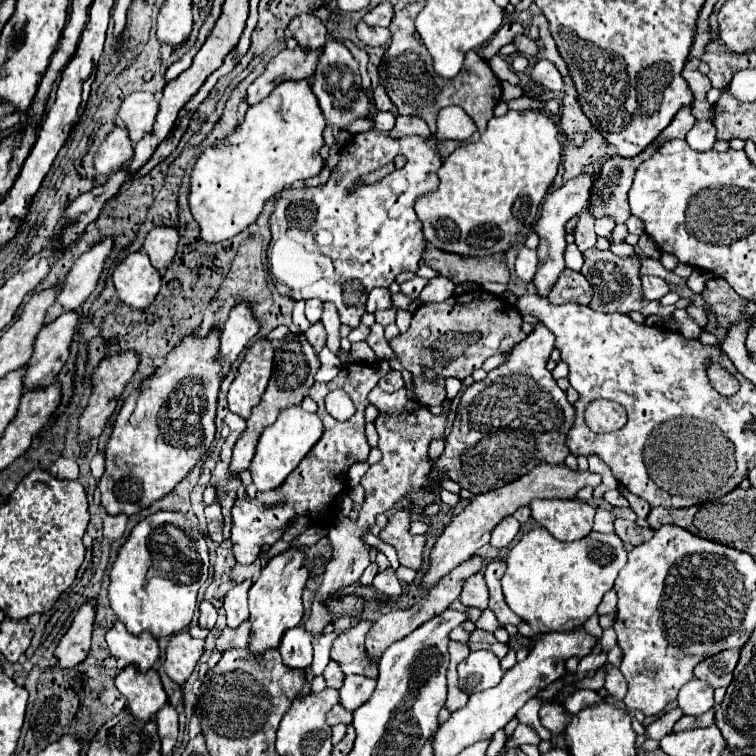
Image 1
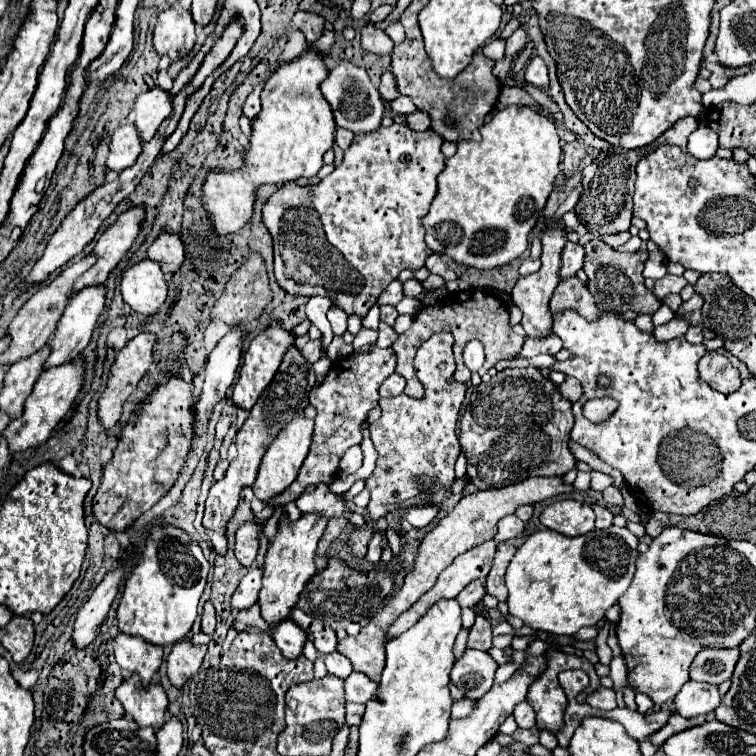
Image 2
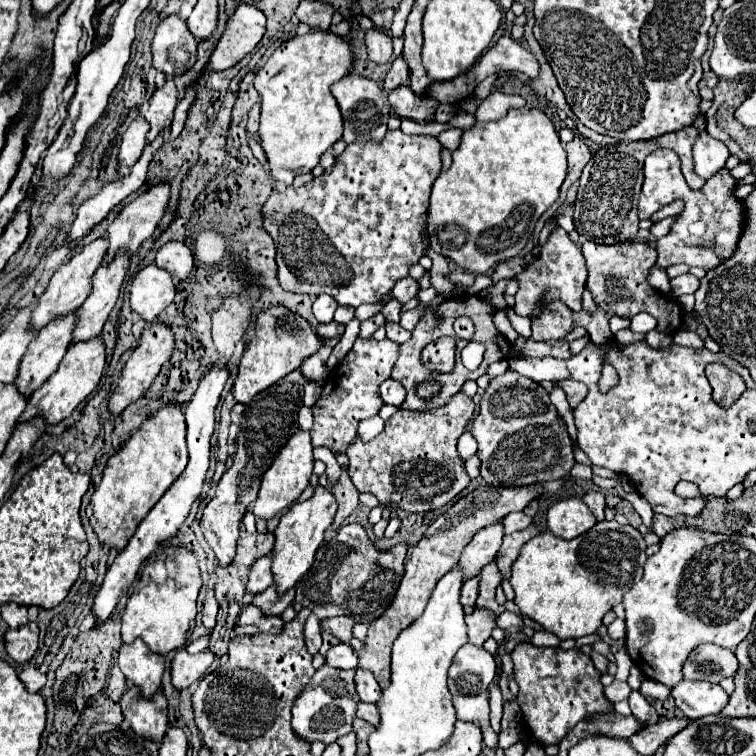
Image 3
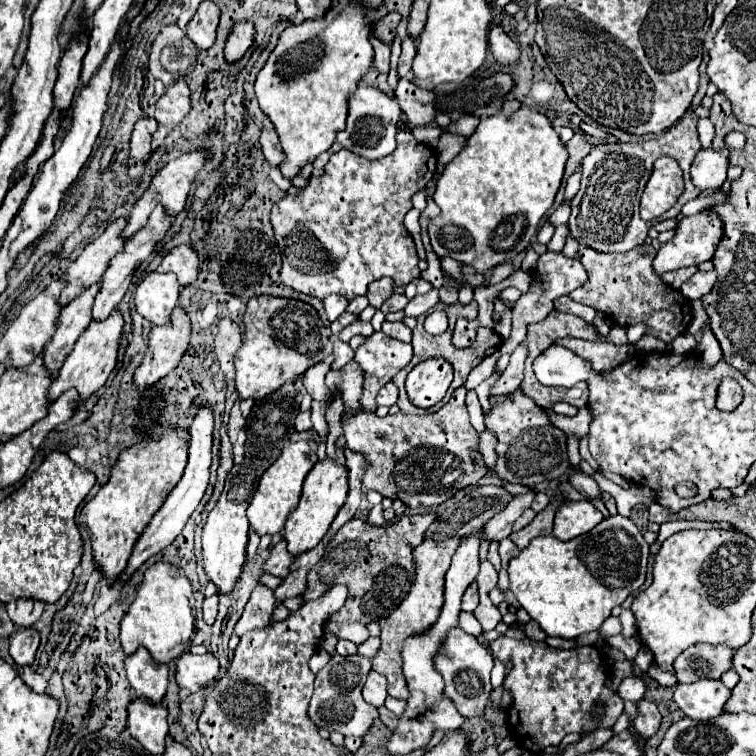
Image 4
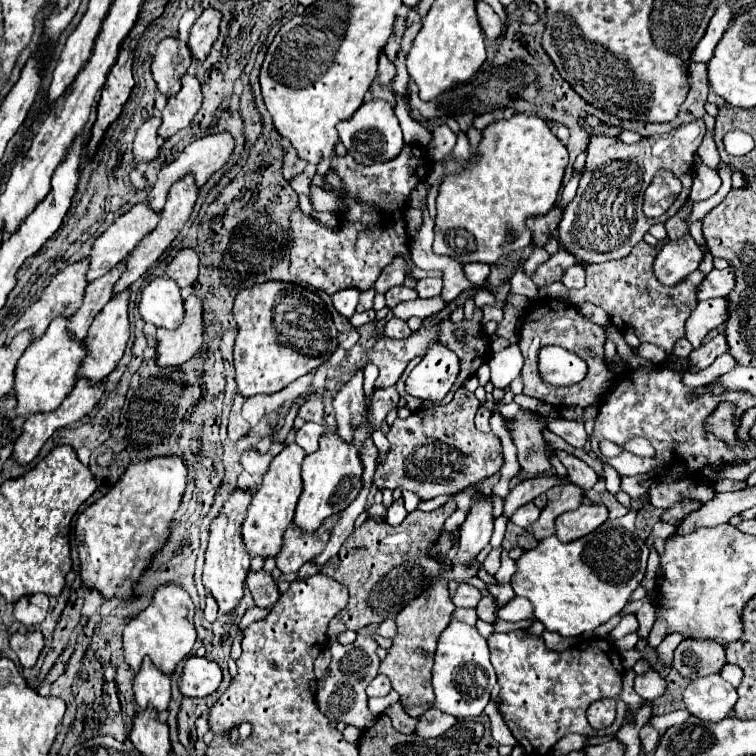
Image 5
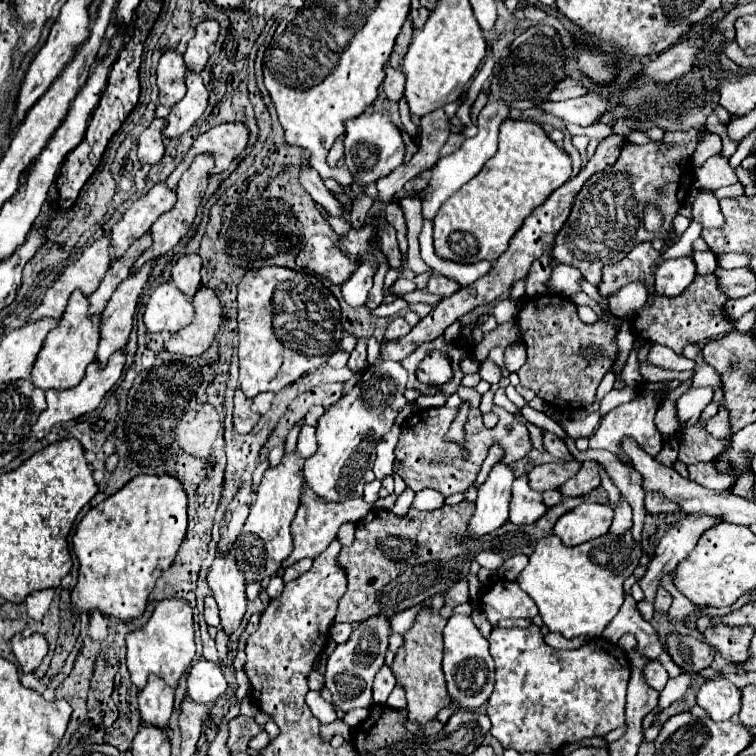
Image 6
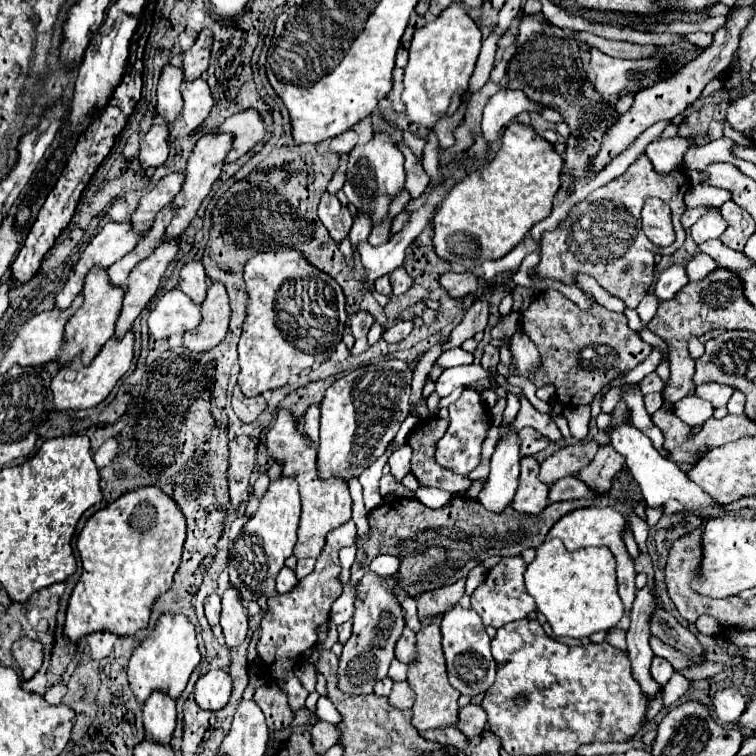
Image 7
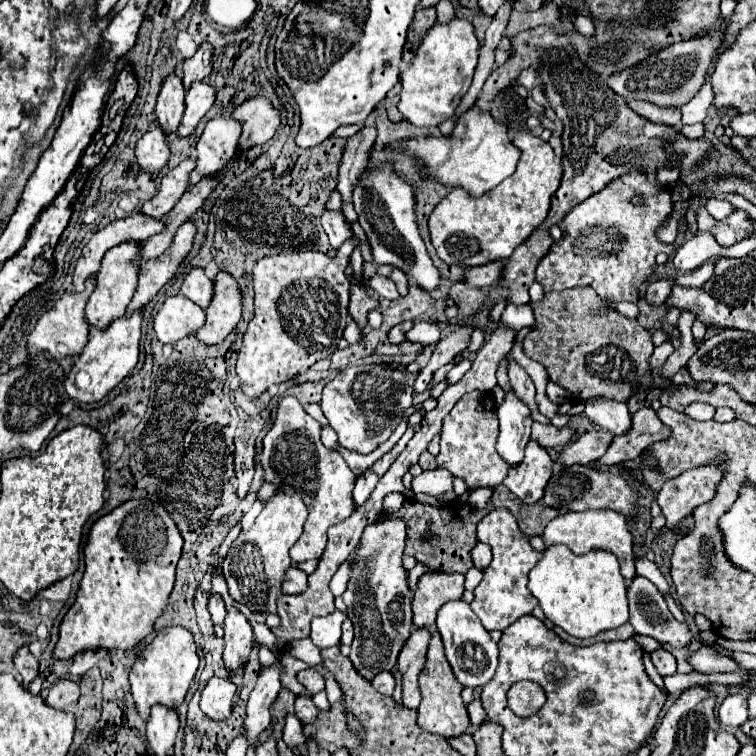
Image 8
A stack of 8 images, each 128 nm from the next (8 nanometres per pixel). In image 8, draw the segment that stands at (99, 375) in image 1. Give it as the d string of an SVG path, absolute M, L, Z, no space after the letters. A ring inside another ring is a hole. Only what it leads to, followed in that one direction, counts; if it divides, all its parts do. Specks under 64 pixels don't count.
M218 272L214 280L214 300L206 310L206 324L196 336L206 344L220 344L242 320L242 290L228 272Z

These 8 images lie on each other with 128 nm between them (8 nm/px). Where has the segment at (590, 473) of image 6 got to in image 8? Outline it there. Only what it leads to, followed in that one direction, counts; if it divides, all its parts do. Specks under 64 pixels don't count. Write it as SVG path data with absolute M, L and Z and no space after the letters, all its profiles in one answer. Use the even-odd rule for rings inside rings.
M640 408L636 414L632 414L630 430L612 440L610 448L598 460L598 464L612 466L612 464L622 464L626 460L634 460L648 444L666 440L668 436L670 436L670 428L658 420L656 410Z

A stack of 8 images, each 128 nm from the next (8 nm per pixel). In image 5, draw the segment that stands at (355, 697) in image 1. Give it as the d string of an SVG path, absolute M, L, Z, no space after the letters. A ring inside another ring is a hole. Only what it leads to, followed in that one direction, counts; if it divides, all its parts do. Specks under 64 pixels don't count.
M378 674L366 688L368 696L386 696L390 690L392 690L392 684L390 684L388 676L384 676L384 674Z

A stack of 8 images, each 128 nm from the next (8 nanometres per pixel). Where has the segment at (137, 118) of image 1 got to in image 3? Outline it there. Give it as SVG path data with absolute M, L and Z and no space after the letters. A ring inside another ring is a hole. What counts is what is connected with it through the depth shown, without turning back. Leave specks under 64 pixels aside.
M168 78L166 84L154 92L148 106L142 110L144 118L150 122L148 142L152 142L164 128L172 124L176 104L178 104L178 90L176 90L174 80Z

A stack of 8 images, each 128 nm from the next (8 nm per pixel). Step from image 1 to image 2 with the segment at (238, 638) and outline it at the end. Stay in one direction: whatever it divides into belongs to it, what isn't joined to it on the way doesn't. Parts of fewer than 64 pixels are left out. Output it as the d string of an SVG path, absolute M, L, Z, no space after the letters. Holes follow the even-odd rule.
M252 604L250 608L238 610L234 612L234 626L238 630L244 630L246 626L258 626L260 630L268 630L268 622L264 622L262 614L260 614L260 604Z

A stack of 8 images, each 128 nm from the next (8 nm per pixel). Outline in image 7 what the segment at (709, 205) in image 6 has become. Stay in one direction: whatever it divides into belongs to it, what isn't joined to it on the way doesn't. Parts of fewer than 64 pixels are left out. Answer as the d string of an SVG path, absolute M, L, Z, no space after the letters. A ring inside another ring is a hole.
M708 212L690 228L690 234L692 234L696 246L700 246L702 242L718 238L724 232L724 228L726 228L724 218L718 212Z

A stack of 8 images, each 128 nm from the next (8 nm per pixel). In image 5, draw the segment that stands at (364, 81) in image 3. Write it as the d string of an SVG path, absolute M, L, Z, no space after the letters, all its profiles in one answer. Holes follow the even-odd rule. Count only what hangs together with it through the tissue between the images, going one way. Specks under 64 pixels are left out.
M386 100L364 102L352 118L338 124L338 134L356 162L388 162L394 160L404 148L398 118L394 114L394 108Z

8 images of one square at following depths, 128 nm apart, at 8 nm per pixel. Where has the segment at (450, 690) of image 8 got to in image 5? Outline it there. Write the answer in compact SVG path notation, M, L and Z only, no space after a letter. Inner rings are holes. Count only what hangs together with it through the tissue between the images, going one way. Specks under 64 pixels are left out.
M436 576L436 580L432 580L432 588L428 588L428 592L420 596L420 600L412 600L408 608L398 612L398 634L394 638L394 646L388 650L388 656L380 664L380 672L390 678L392 688L400 694L400 702L404 708L434 704L436 696L432 688L432 666L436 656L436 642L446 624L452 620L452 612L454 604L448 594L446 578L442 576Z

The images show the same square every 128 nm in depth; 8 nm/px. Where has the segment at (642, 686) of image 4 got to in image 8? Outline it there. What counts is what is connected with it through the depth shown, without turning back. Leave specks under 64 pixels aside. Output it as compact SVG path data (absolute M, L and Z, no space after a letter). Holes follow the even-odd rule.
M654 650L652 652L652 662L656 666L656 670L662 674L662 676L668 676L668 674L674 674L676 672L676 658L666 652L666 650Z

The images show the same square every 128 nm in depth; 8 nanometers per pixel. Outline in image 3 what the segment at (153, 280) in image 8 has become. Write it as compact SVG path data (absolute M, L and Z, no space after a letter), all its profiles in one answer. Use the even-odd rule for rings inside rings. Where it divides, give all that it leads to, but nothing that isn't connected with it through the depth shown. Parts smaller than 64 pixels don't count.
M100 336L72 344L68 348L66 356L62 358L58 370L30 396L28 408L24 410L24 416L20 418L20 422L36 418L38 414L42 414L48 424L56 424L56 422L68 418L78 408L78 404L84 402L90 396L90 392L98 386L104 366L106 366L106 346Z

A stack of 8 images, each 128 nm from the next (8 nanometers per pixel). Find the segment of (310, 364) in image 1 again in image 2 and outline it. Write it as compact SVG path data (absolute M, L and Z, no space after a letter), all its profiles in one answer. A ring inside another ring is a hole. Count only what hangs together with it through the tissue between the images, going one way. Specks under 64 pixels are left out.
M290 348L288 356L284 356L284 362L280 364L280 372L276 372L268 390L262 392L258 402L248 412L248 418L246 418L244 426L240 428L240 432L234 438L234 442L238 446L238 456L230 462L230 466L226 470L226 476L210 488L210 494L206 498L206 510L204 510L202 526L204 526L204 530L210 538L216 554L220 554L220 556L226 554L226 550L228 550L226 526L228 526L230 518L236 514L238 502L242 498L242 490L246 486L254 484L256 474L258 474L258 466L260 466L268 446L276 440L276 436L284 428L284 426L272 426L272 424L274 422L290 422L294 418L294 414L304 410L308 406L308 394L310 394L314 382L316 382L316 376L314 376L312 366L302 358L298 348Z

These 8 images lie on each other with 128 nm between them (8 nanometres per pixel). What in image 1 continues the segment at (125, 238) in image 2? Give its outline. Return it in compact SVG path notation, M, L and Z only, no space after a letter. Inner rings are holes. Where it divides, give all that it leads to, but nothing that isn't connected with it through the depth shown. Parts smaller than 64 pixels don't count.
M106 236L74 262L74 266L70 268L70 272L66 276L64 290L60 292L56 304L52 304L52 308L48 310L46 324L56 320L60 314L64 314L68 310L80 308L86 302L86 298L96 290L98 278L112 252L112 246L114 246L112 236Z

